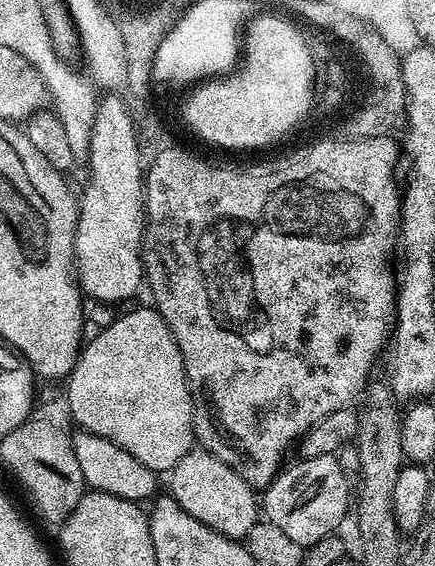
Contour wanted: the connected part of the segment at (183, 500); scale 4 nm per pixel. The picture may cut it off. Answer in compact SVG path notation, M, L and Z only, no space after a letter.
M192 450L184 454L184 458L180 458L180 462L170 469L168 479L169 495L181 508L188 510L192 518L204 522L204 526L224 534L230 540L241 541L249 537L254 524L259 523L260 504L255 489L244 482L236 470L224 466L224 462L220 462L220 458L210 452Z

